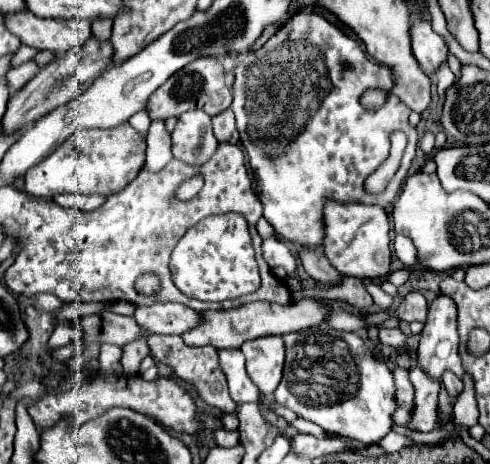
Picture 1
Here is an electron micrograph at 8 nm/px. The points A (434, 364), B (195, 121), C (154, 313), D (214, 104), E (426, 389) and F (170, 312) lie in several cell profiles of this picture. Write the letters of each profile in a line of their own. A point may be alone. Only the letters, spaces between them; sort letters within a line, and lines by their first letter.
A
B
C F
D
E

